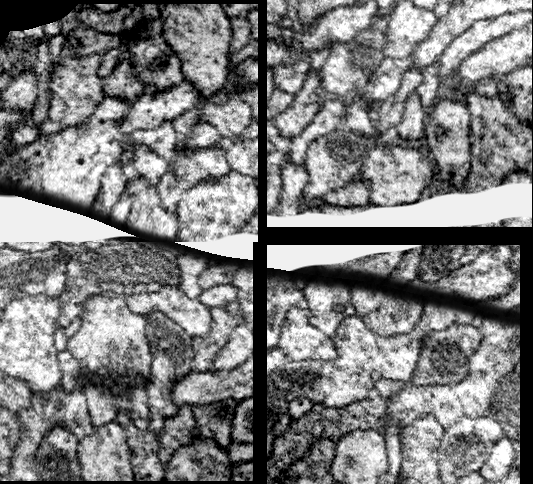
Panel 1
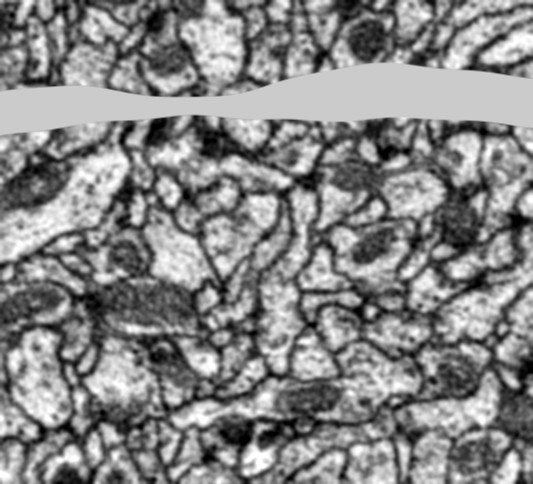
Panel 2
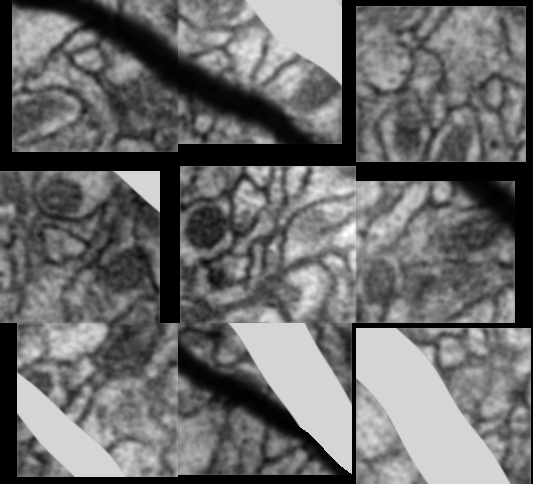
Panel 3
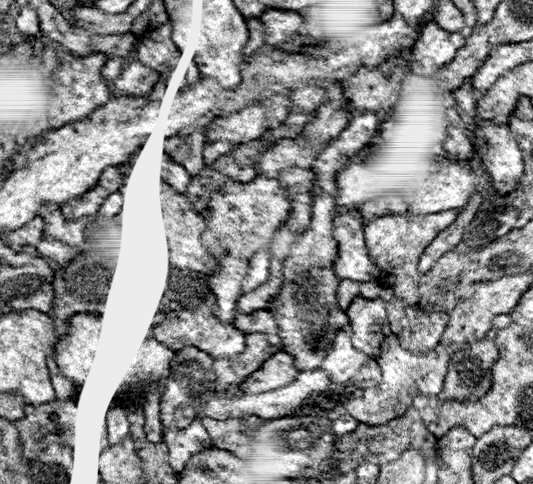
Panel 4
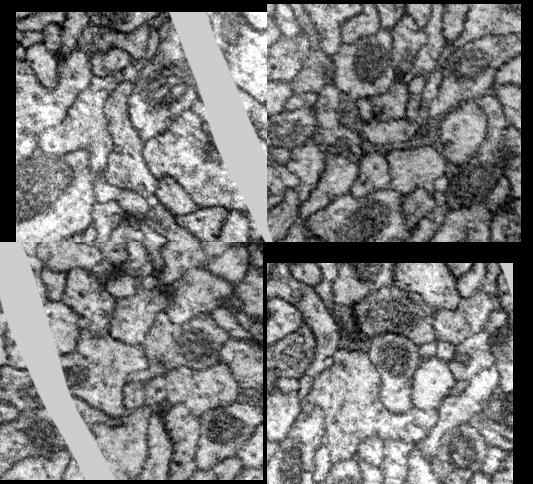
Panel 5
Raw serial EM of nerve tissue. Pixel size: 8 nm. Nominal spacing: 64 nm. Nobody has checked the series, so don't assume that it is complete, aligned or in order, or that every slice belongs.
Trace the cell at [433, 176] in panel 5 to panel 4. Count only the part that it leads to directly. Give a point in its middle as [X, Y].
[435, 185]

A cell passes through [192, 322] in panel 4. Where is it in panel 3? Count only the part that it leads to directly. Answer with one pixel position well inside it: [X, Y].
[365, 186]

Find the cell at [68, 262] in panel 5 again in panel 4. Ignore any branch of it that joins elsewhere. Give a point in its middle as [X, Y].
[355, 263]

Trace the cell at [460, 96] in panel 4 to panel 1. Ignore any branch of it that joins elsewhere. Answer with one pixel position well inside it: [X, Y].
[431, 82]

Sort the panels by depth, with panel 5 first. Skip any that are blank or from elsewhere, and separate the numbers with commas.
5, 3, 2, 1, 4

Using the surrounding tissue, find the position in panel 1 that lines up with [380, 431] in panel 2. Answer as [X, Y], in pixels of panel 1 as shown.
[371, 415]

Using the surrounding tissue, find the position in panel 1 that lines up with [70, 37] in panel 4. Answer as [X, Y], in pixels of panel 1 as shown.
[71, 41]

